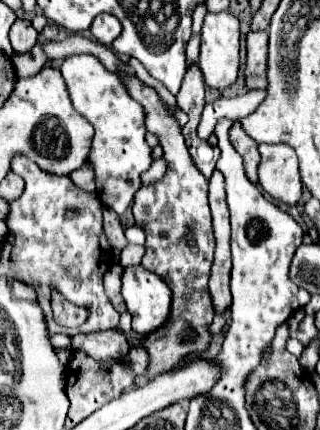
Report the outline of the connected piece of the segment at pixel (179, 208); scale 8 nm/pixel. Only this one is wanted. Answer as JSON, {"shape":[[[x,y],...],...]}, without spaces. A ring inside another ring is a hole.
{"shape":[[[121,76],[121,80],[125,82],[129,94],[145,106],[147,130],[161,138],[161,146],[165,150],[163,158],[169,166],[167,174],[159,182],[151,186],[141,186],[133,202],[135,222],[143,224],[147,232],[147,252],[141,264],[147,270],[153,270],[157,276],[161,276],[173,290],[169,322],[161,328],[161,332],[157,330],[149,334],[145,340],[145,348],[151,354],[149,376],[153,378],[157,374],[175,370],[181,364],[181,360],[185,360],[185,356],[207,350],[211,342],[209,324],[213,322],[213,304],[207,290],[207,280],[213,262],[215,238],[207,202],[207,178],[193,164],[185,140],[181,136],[181,126],[177,124],[177,118],[173,116],[173,112],[167,112],[163,108],[163,100],[159,98],[159,94],[153,88],[145,86],[139,78]]]}

